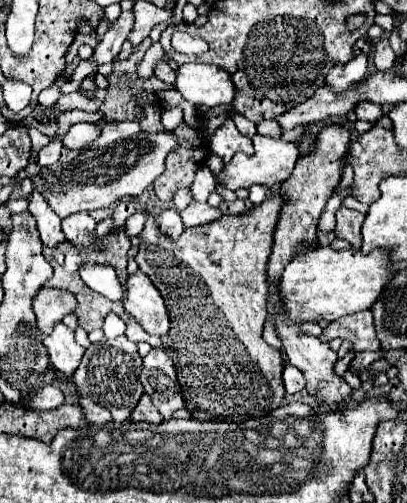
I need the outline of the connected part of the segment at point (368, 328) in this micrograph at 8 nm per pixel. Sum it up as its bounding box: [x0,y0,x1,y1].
[318,310,380,352]

